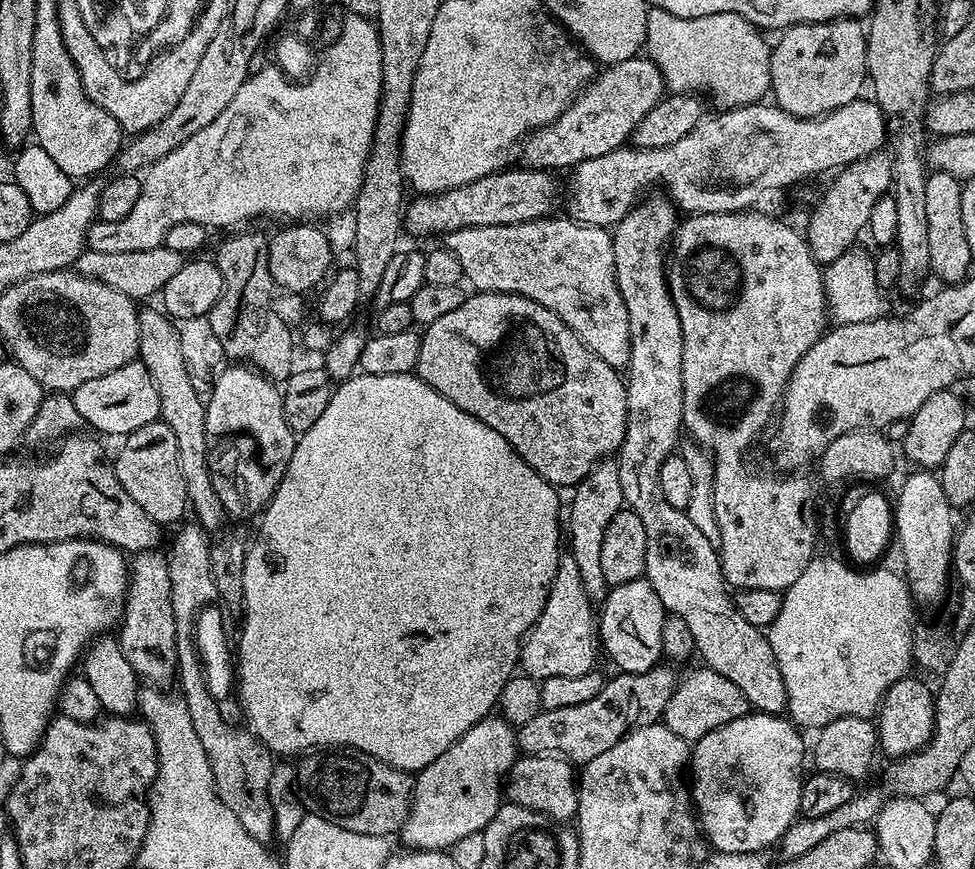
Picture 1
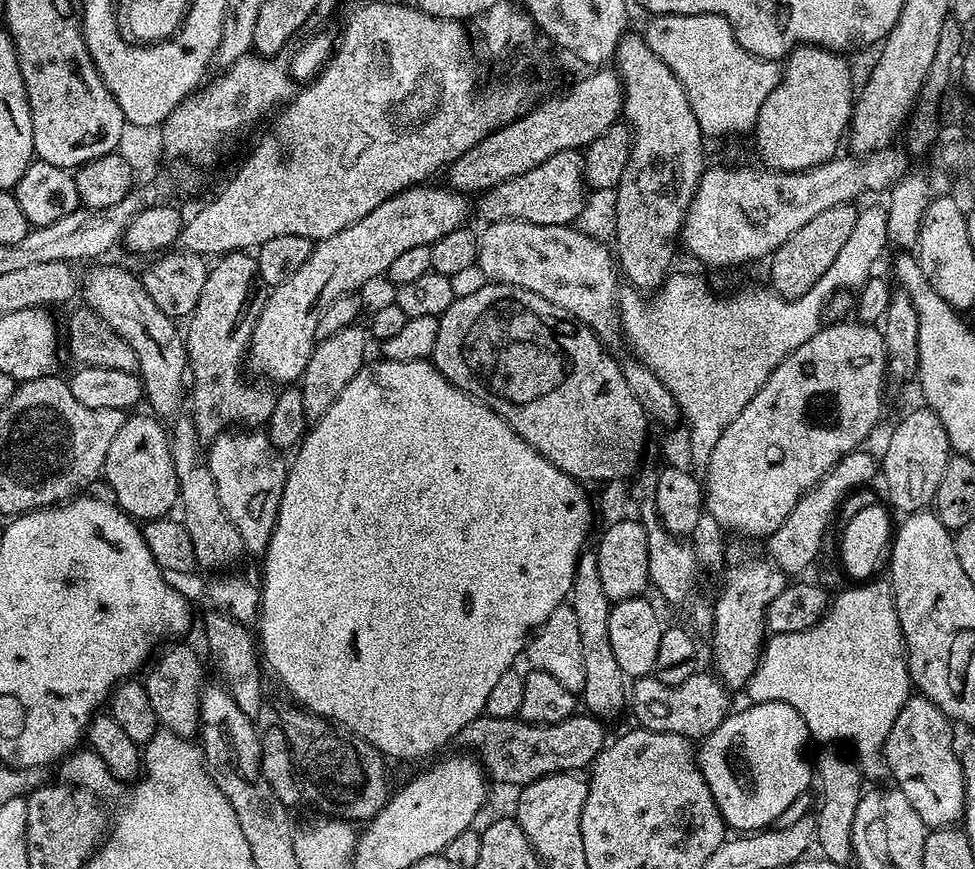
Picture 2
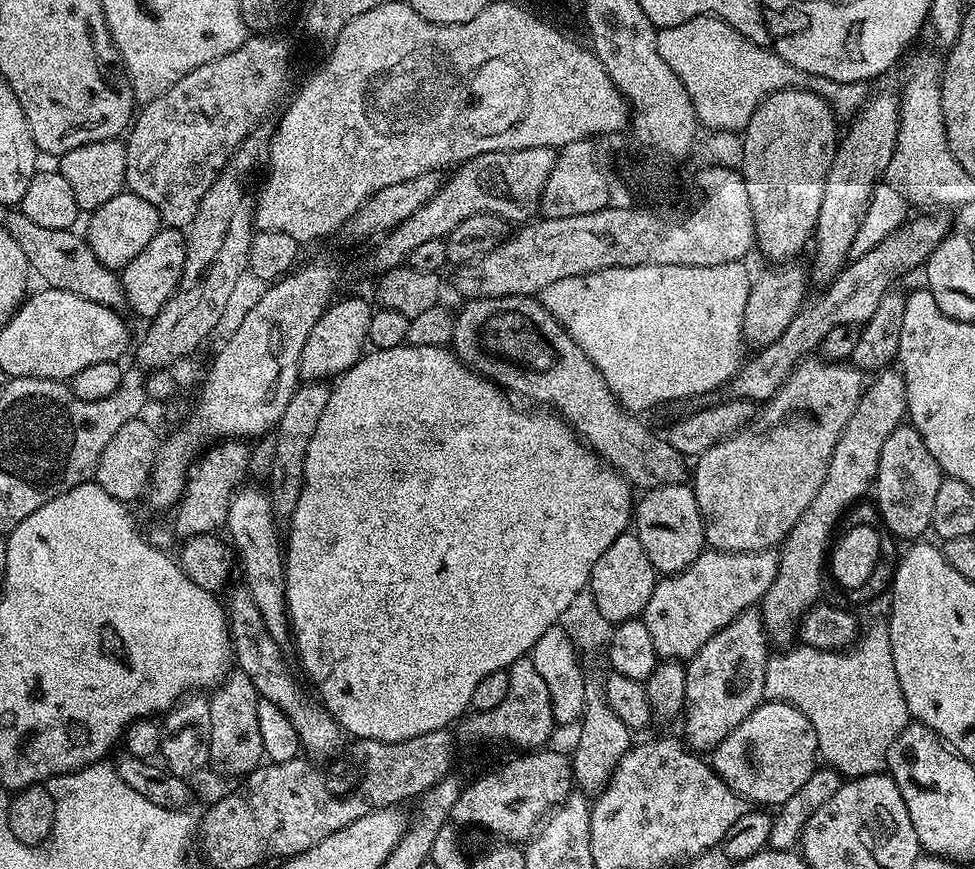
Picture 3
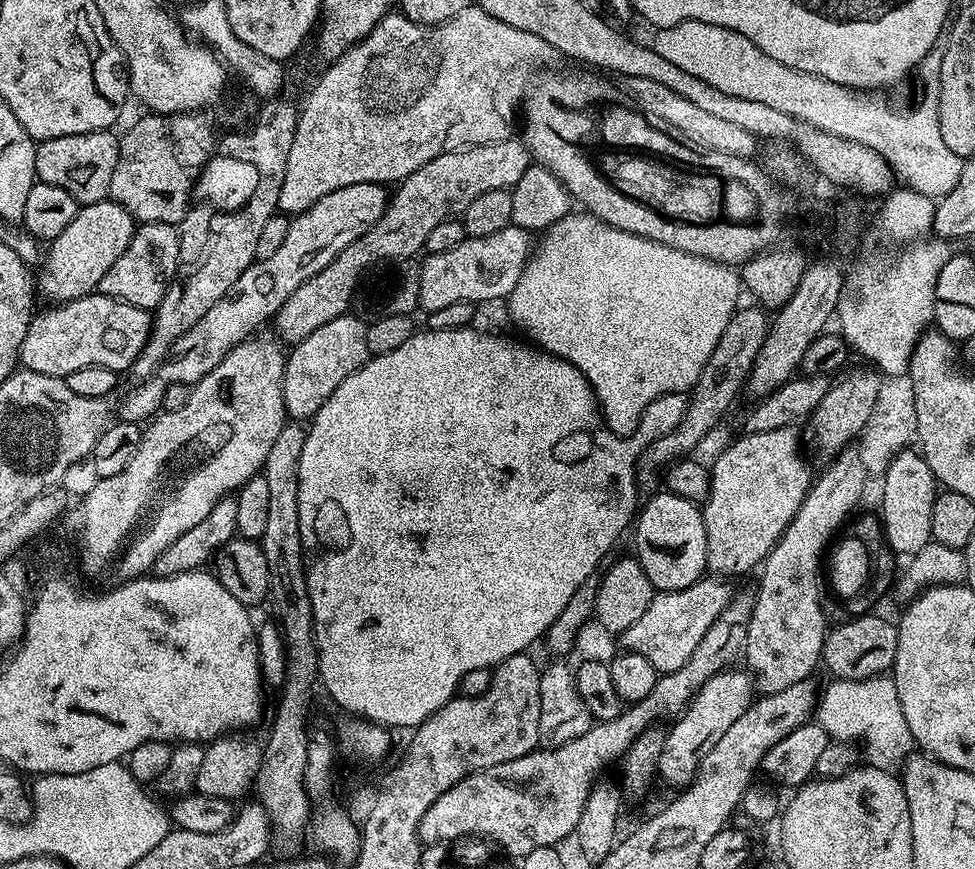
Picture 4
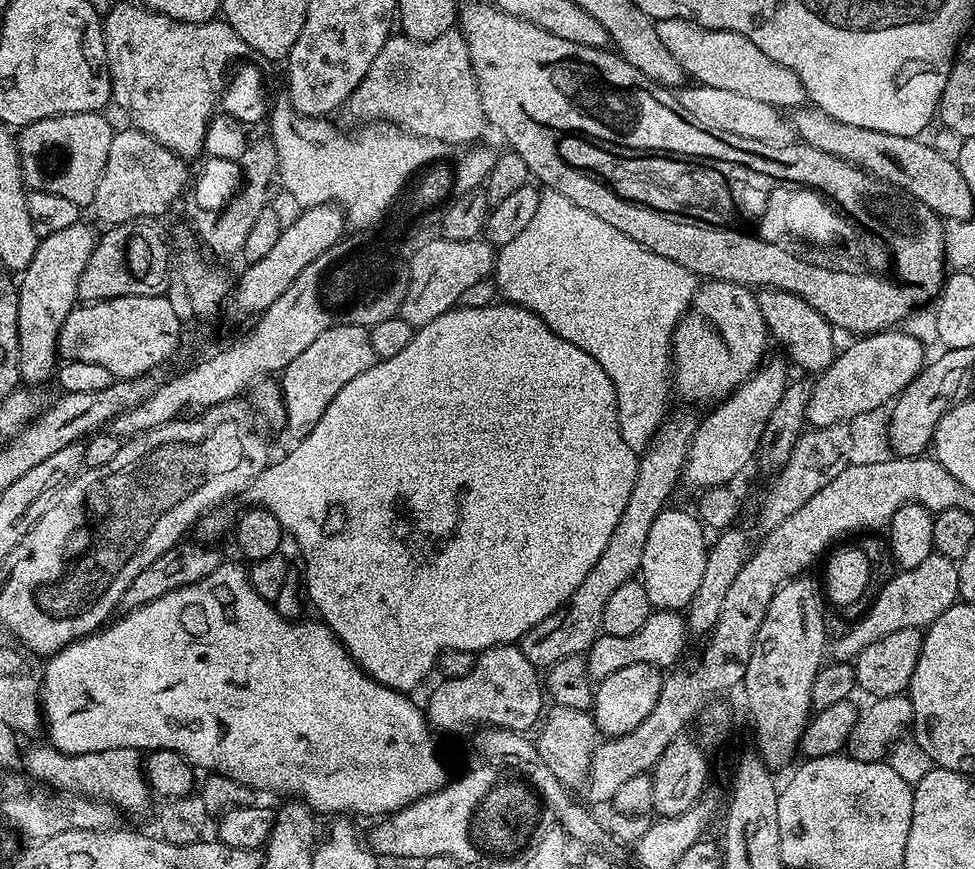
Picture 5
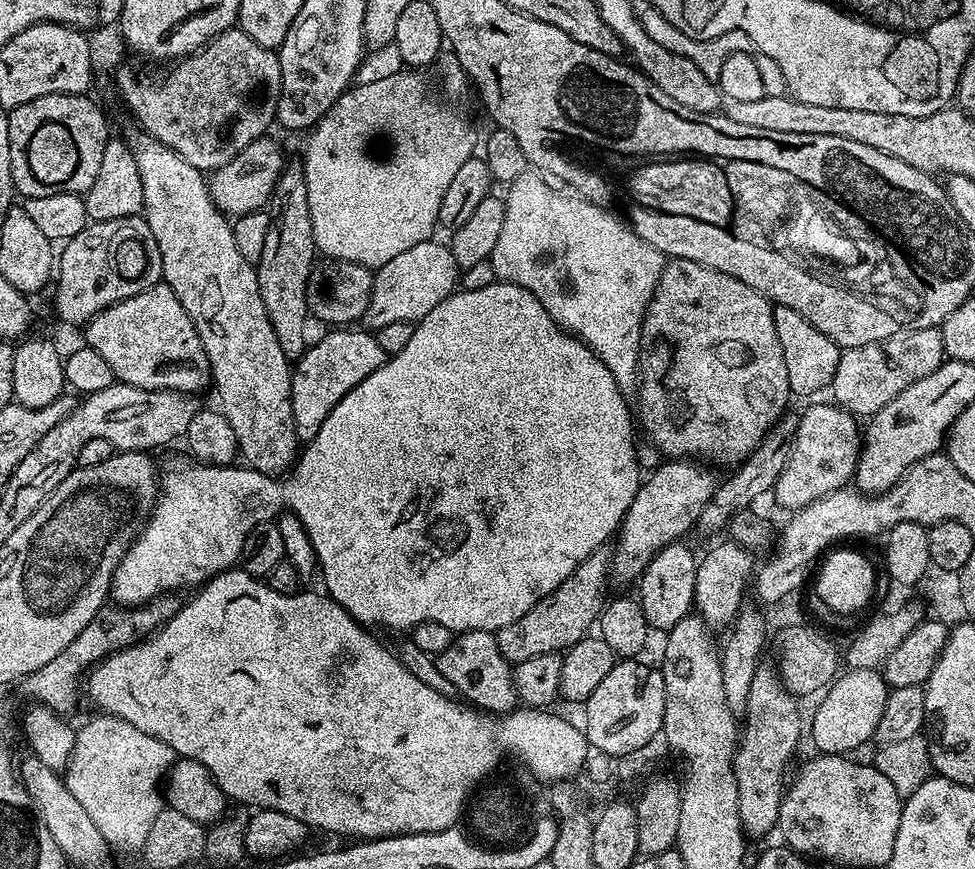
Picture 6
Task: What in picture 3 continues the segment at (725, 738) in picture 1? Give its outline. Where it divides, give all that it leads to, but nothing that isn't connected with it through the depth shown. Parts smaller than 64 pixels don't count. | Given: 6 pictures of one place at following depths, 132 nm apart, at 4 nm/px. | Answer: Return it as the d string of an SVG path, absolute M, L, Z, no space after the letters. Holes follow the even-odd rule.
M761 702L743 722L730 730L728 737L718 747L711 749L710 763L722 782L726 782L730 790L737 792L744 800L756 806L779 806L786 803L818 767L816 731L814 726L810 726L806 714L802 714L794 706L779 702Z

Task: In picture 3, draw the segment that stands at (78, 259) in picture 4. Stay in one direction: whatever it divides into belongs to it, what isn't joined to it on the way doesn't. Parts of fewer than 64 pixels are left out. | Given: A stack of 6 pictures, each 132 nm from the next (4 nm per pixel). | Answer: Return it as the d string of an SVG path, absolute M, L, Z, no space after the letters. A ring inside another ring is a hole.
M127 190L110 198L110 202L98 206L87 220L86 239L90 250L94 250L98 262L113 270L122 270L131 260L138 258L138 254L146 250L150 238L154 238L154 234L158 234L162 227L158 210L154 210L146 198L138 198L138 194Z

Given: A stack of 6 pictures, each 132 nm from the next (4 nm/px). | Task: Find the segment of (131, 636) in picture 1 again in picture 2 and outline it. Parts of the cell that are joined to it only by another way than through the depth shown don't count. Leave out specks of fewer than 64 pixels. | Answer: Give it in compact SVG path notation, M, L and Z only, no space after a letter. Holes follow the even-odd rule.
M172 642L169 648L159 649L160 657L158 652L156 665L154 660L147 669L148 677L143 677L142 683L146 694L150 694L154 714L158 714L161 725L174 734L192 738L200 730L200 699L206 687L206 679L199 654L190 645L180 643L184 642Z

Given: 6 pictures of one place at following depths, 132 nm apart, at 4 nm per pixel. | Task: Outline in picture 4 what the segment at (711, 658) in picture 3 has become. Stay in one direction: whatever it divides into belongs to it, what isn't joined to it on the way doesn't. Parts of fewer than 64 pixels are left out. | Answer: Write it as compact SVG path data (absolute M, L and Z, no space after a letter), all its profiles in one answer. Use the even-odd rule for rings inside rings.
M725 670L714 674L704 683L699 690L692 696L692 701L684 707L684 711L675 717L676 724L671 729L667 729L664 745L662 746L662 754L656 763L656 770L659 779L665 780L668 784L673 784L676 790L683 790L691 785L692 779L696 776L698 766L702 766L702 758L706 758L706 754L710 754L710 750L714 750L714 746L718 742L718 738L722 738L722 734L726 734L726 729L732 725L734 718L739 718L741 714L746 714L746 710L752 704L754 699L754 681L747 671L732 672L736 670Z

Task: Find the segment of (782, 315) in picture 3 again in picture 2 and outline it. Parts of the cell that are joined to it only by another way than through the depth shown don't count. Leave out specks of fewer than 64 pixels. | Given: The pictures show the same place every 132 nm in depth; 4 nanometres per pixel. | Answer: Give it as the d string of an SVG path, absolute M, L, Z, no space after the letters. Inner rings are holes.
M855 203L830 206L830 210L822 210L822 214L810 218L810 222L802 226L802 230L794 230L794 234L790 234L790 238L786 238L786 242L782 242L782 246L778 246L778 250L770 257L772 291L783 300L797 300L802 294L806 294L806 290L810 290L814 282L818 282L818 278L822 278L822 274L830 270L834 258L842 251L846 238L854 230L857 211Z

